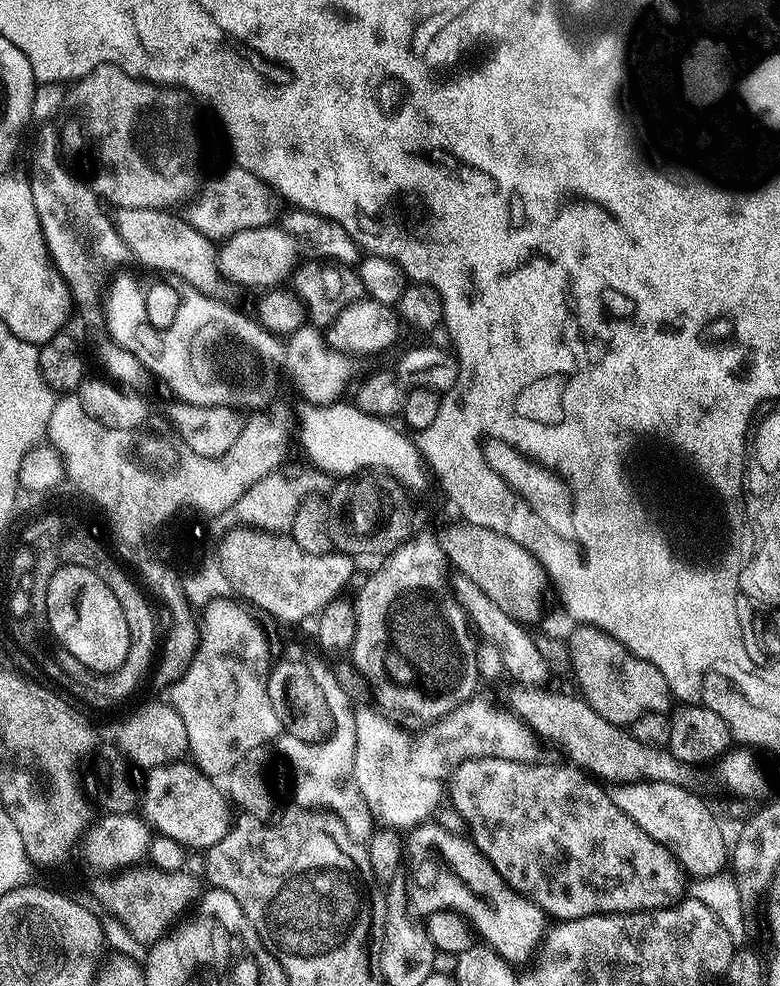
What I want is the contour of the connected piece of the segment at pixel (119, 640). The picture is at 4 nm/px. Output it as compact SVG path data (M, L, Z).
M66 565L49 578L46 588L46 624L50 632L58 634L61 649L96 672L110 672L122 666L130 650L130 631L109 581L102 581L93 570Z

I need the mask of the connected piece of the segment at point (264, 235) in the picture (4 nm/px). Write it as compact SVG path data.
M275 224L242 231L241 234L232 236L221 245L217 260L220 273L227 281L270 290L283 285L295 273L300 264L298 252L299 241L281 225Z

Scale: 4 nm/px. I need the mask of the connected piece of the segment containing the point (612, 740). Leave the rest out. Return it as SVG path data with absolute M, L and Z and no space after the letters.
M532 690L518 707L519 715L528 723L541 741L553 740L575 767L585 771L597 781L614 784L649 784L670 782L670 786L682 786L682 790L693 791L693 765L674 758L667 748L646 746L634 738L631 731L621 725L611 724L598 714L582 698L554 696L542 690Z

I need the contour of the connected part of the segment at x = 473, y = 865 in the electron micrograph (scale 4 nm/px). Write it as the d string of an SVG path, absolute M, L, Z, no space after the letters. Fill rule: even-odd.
M437 822L419 824L407 833L406 856L409 861L412 859L412 880L416 890L414 886L410 900L417 913L459 912L478 933L479 939L481 936L484 939L481 941L509 964L520 966L526 962L523 960L529 961L533 957L546 935L546 914L533 900L515 892L467 835L452 834Z

